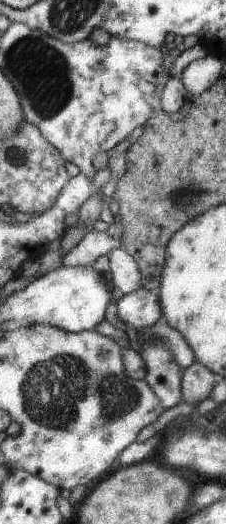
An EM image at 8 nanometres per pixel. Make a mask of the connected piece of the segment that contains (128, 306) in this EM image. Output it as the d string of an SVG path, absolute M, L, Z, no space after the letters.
M141 286L117 302L118 316L129 327L141 330L161 319L162 305L157 291Z

